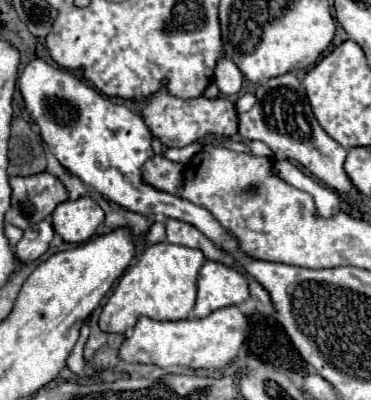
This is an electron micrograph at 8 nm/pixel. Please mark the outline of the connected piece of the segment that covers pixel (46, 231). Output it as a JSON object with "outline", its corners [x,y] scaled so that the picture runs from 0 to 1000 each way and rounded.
{"outline":[[[108,553],[97,568],[81,568],[65,578],[65,593],[43,613],[43,638],[54,643],[59,658],[97,653],[108,638],[129,628],[129,613],[146,593],[146,573],[135,553]]]}

